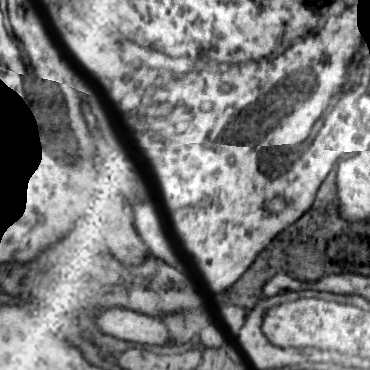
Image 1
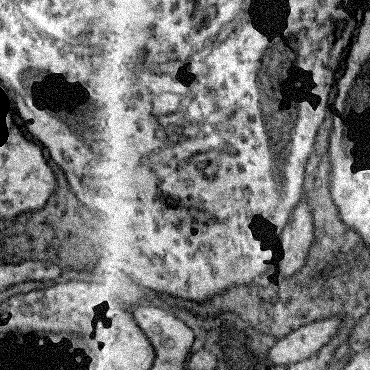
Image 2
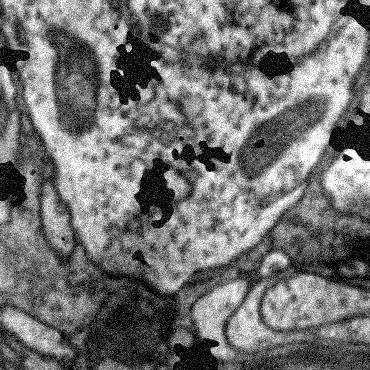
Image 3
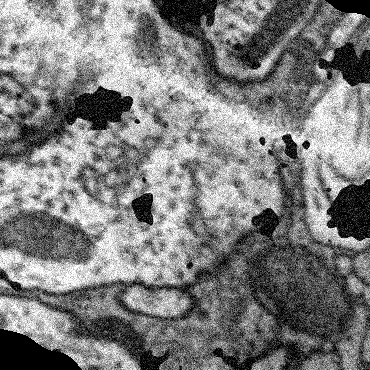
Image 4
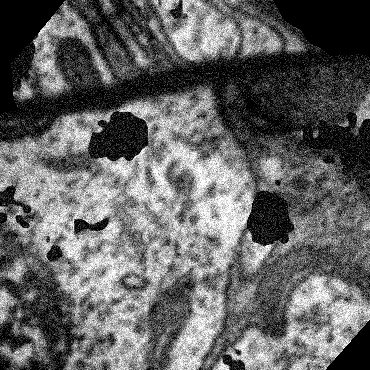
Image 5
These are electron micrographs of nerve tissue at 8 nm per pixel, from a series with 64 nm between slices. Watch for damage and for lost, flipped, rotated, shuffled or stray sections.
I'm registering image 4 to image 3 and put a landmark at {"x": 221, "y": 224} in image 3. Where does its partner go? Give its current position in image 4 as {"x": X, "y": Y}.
{"x": 237, "y": 149}

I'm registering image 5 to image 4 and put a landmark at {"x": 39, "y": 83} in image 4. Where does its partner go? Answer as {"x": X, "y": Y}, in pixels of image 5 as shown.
{"x": 28, "y": 294}

